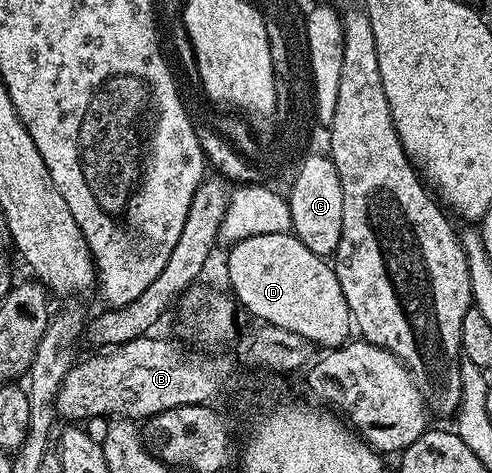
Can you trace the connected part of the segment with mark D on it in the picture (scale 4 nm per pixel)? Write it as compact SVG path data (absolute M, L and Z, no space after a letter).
M293 231L256 234L252 238L244 238L229 245L227 252L230 252L226 256L226 276L230 279L231 288L229 291L241 307L243 304L258 319L255 321L271 324L292 334L300 334L300 338L322 350L340 348L351 339L352 317L344 298L344 290L340 290L340 282L334 273L333 263L312 254L312 250L308 250L308 246L304 246L304 242L300 242Z

